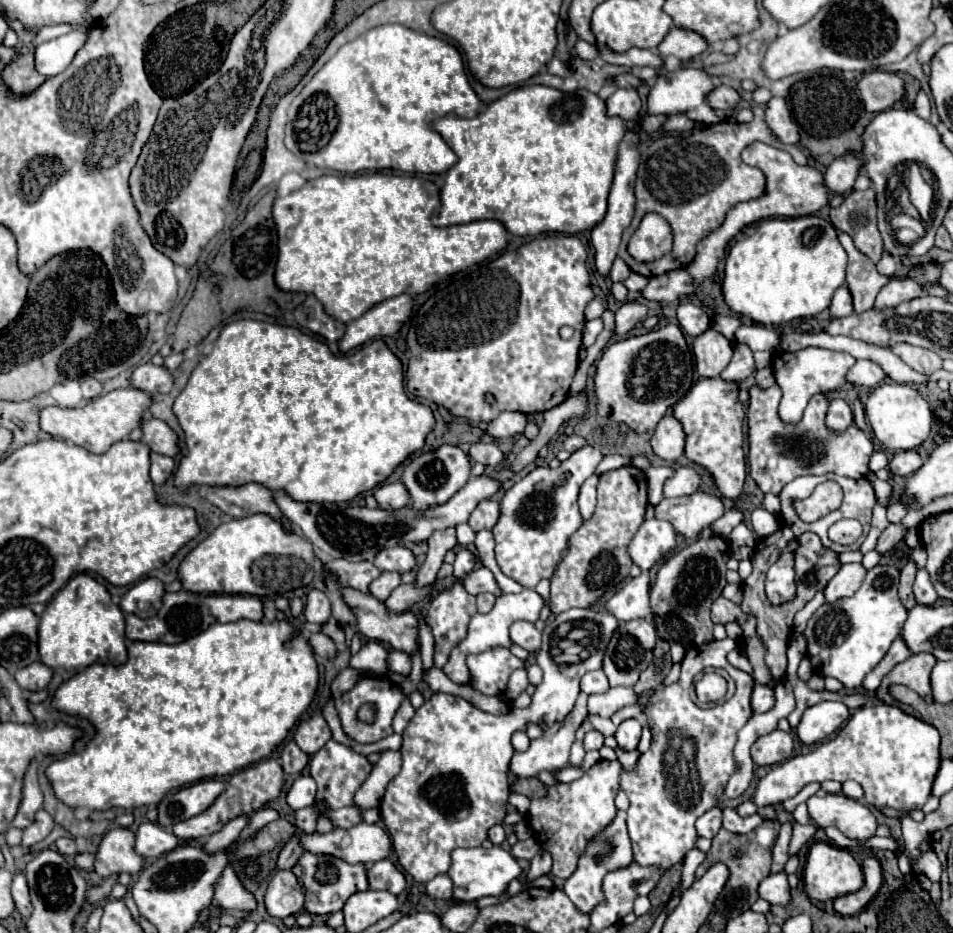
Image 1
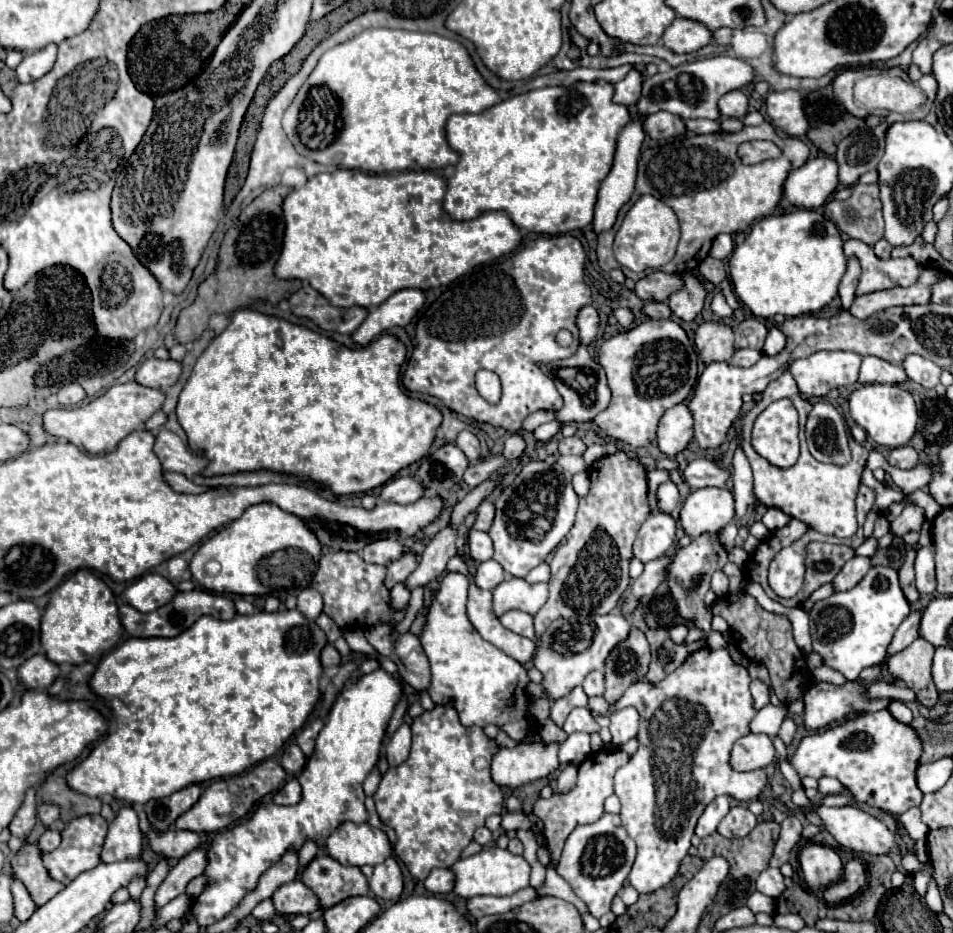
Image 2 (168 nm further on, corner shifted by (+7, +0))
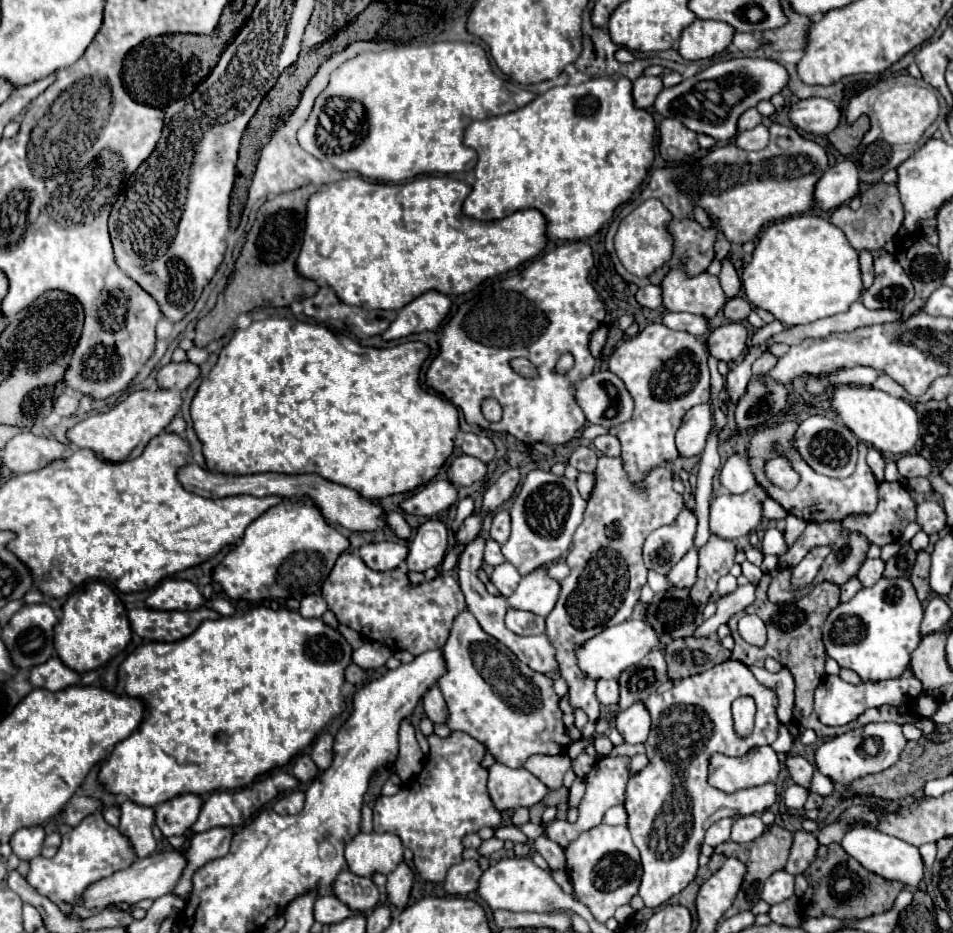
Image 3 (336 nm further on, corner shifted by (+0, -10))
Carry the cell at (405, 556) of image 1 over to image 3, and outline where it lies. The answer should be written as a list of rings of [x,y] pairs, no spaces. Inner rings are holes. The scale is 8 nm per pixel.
[[[374,542],[364,544],[360,548],[360,558],[372,570],[394,570],[398,568],[408,556],[408,546],[402,542]]]

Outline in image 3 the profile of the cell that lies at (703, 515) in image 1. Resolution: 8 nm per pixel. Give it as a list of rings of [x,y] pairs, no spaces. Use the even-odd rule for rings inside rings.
[[[762,486],[744,494],[718,494],[710,504],[710,532],[730,540],[750,534],[762,522],[762,502],[766,498]]]

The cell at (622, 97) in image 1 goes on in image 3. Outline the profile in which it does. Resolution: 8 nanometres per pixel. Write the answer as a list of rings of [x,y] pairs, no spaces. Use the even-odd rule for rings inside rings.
[[[640,76],[638,80],[634,80],[632,96],[634,96],[636,106],[650,108],[662,88],[664,88],[664,84],[662,84],[660,76]]]

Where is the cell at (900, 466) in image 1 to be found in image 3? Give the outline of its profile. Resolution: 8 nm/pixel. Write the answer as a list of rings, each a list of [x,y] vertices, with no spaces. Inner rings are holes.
[[[904,454],[896,464],[898,464],[898,472],[904,478],[914,478],[914,476],[928,478],[930,472],[932,472],[930,462],[920,454]]]

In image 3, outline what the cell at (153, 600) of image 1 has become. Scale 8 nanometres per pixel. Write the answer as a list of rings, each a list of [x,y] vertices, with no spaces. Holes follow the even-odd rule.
[[[178,578],[164,580],[146,600],[146,606],[154,610],[198,610],[206,604],[208,600],[196,584]]]

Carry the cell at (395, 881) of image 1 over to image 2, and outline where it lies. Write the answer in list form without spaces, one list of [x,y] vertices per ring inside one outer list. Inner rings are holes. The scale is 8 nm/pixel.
[[[387,858],[383,864],[373,868],[373,876],[369,878],[369,890],[377,898],[397,900],[403,892],[403,874],[395,858]]]

